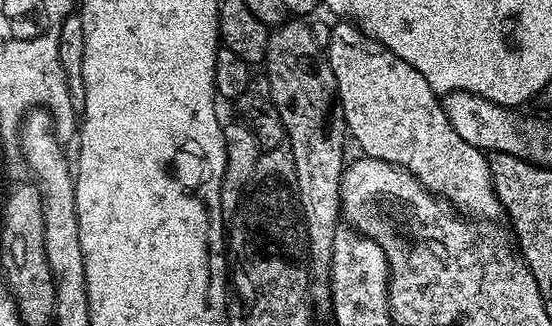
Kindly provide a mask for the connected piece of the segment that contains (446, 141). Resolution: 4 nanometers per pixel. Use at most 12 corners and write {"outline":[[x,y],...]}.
{"outline":[[349,20],[327,61],[364,157],[470,219],[503,207],[488,157],[414,66]]}

